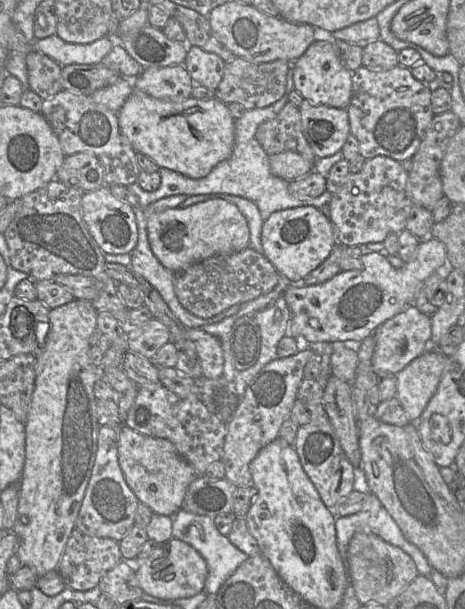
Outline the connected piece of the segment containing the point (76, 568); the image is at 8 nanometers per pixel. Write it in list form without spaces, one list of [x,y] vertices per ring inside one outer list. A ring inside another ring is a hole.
[[[75,528],[65,546],[57,570],[67,588],[88,591],[98,587],[102,577],[122,560],[119,542],[111,538],[89,536]]]

